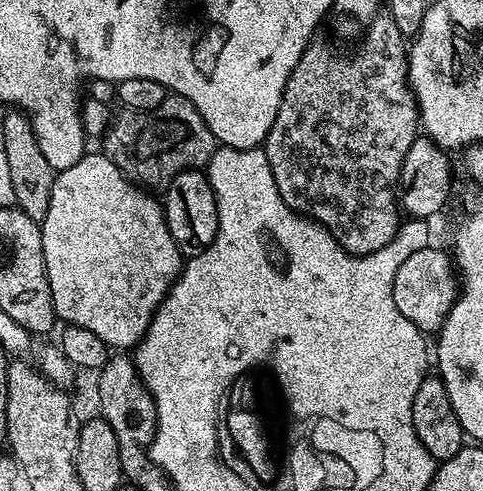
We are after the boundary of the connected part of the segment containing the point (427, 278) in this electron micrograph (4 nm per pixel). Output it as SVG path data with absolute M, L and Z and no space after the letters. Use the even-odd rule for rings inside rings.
M430 244L427 248L419 248L412 256L407 256L403 264L393 273L393 295L395 308L415 324L421 333L433 336L440 331L447 320L451 308L455 304L459 293L459 275L455 263L448 253L436 250L436 245Z

